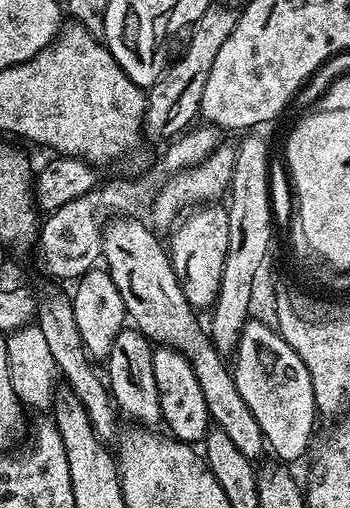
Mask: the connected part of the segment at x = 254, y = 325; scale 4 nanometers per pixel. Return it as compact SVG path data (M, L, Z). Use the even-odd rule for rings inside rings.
M251 318L242 328L240 342L232 359L234 359L234 364L232 360L232 371L236 390L240 392L240 398L244 398L248 410L252 410L256 422L260 422L260 430L264 434L269 451L271 453L274 451L279 456L275 457L282 462L298 460L305 452L307 455L308 449L315 439L316 409L312 378L308 378L308 366L304 366L304 362L300 362L300 354L296 354L296 350L292 350L292 346L288 346L288 342L284 342L282 335L271 325L269 328L264 321Z

